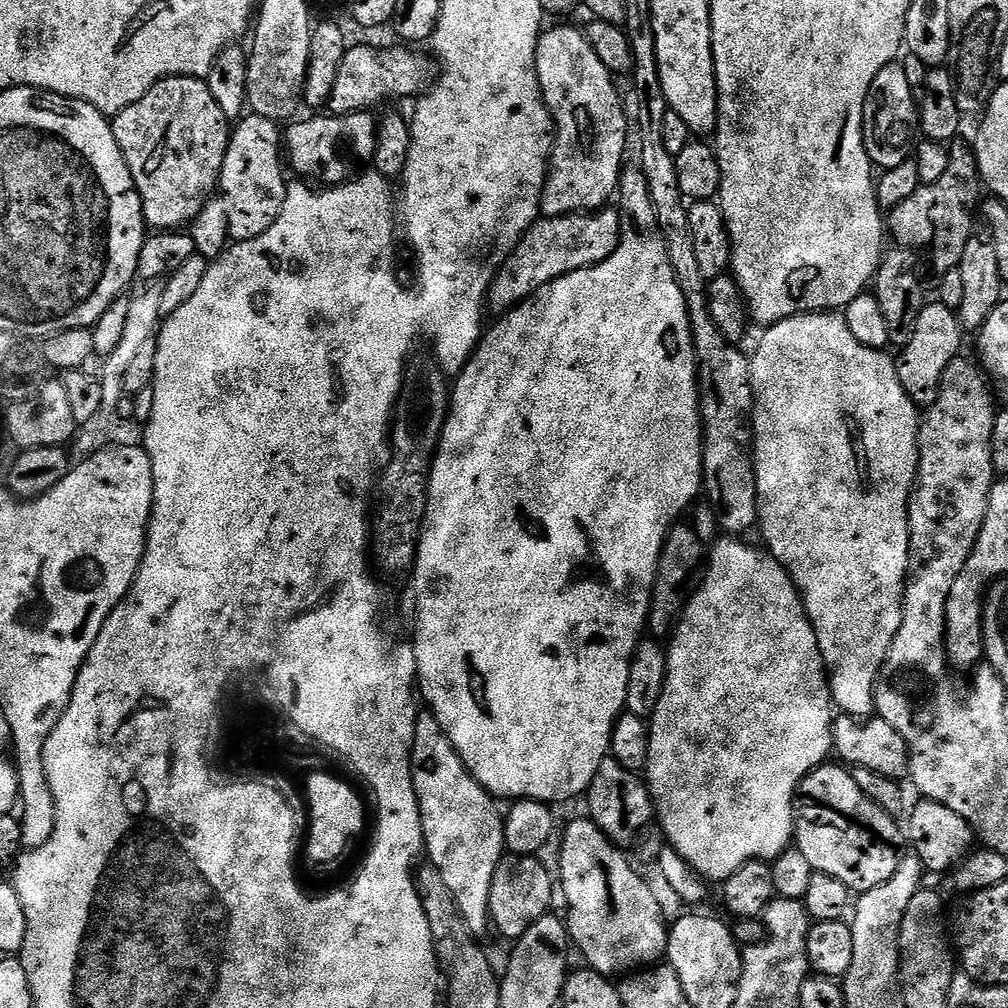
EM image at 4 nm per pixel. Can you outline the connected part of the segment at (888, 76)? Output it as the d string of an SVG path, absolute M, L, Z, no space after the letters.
M893 62L882 66L882 70L874 74L874 82L870 82L870 90L864 103L866 154L877 169L887 170L894 166L902 166L902 162L909 159L912 135L917 135L917 132L918 97L910 90L903 63Z

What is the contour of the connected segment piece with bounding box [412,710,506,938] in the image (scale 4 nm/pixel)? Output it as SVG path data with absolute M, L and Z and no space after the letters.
M424 710L419 713L414 726L414 742L412 743L412 781L414 794L420 807L420 821L424 831L424 846L427 859L436 867L438 874L446 881L450 894L454 894L454 902L458 902L458 910L470 926L472 933L480 938L484 931L489 931L490 917L490 882L494 878L494 870L498 862L506 854L504 847L504 816L496 809L497 801L488 791L474 779L462 758L454 750L454 746L446 738L442 726Z

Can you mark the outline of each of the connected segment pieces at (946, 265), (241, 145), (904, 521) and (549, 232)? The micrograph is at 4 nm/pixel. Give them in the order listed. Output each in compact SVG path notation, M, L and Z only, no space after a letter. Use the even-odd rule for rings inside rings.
M961 142L951 145L948 157L950 166L938 182L923 185L917 192L910 194L904 202L898 202L886 216L886 232L896 239L902 248L923 254L928 252L928 260L936 274L943 274L951 268L960 267L960 259L966 250L966 242L974 234L972 211L977 211L981 199L982 181L980 171L976 169L976 154L971 147ZM980 196L980 197L979 197ZM976 199L977 204L976 204Z
M245 115L231 129L218 185L219 195L226 206L228 235L233 241L253 240L274 226L288 193L284 168L286 172L282 159L281 125L270 118Z
M826 311L791 316L767 325L763 332L764 337L761 338L756 353L751 353L750 356L754 401L752 461L756 471L758 528L759 531L764 531L763 543L767 551L791 574L796 589L800 591L804 609L816 631L833 705L845 716L868 718L874 712L872 692L876 689L876 675L884 664L890 642L894 642L894 634L898 634L898 626L902 622L904 581L908 574L908 497L915 485L917 463L920 461L917 452L920 412L906 390L902 390L902 382L898 382L896 360L890 358L889 353L883 349L862 346L862 342L851 333L850 326L846 325L843 315Z
M615 207L599 210L572 210L569 216L548 216L537 219L526 235L508 255L508 261L496 271L488 290L487 307L496 314L507 314L523 300L529 300L551 280L562 278L574 270L592 268L614 254L620 241L620 213Z

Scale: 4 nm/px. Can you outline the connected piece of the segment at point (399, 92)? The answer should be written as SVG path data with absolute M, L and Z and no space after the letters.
M368 44L349 47L342 58L342 66L338 66L338 78L334 78L334 90L330 90L327 111L334 116L368 112L387 96L416 98L427 92L434 80L433 61L427 55L424 57L420 50L408 46L396 47L400 48L371 48Z

